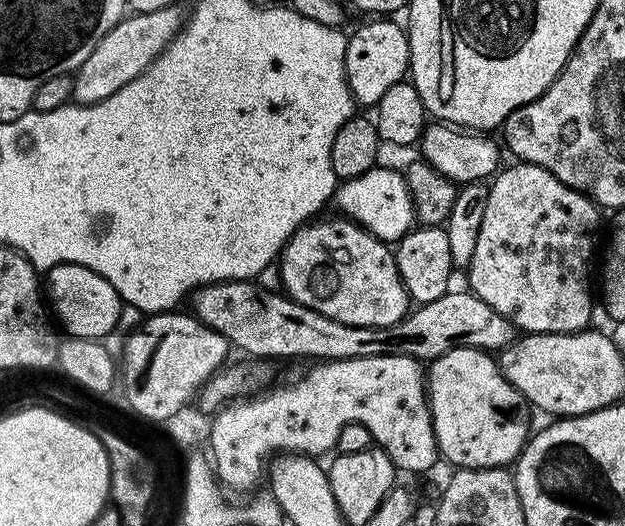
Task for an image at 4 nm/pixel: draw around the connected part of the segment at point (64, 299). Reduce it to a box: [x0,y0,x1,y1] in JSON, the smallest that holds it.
[45,262,123,340]

